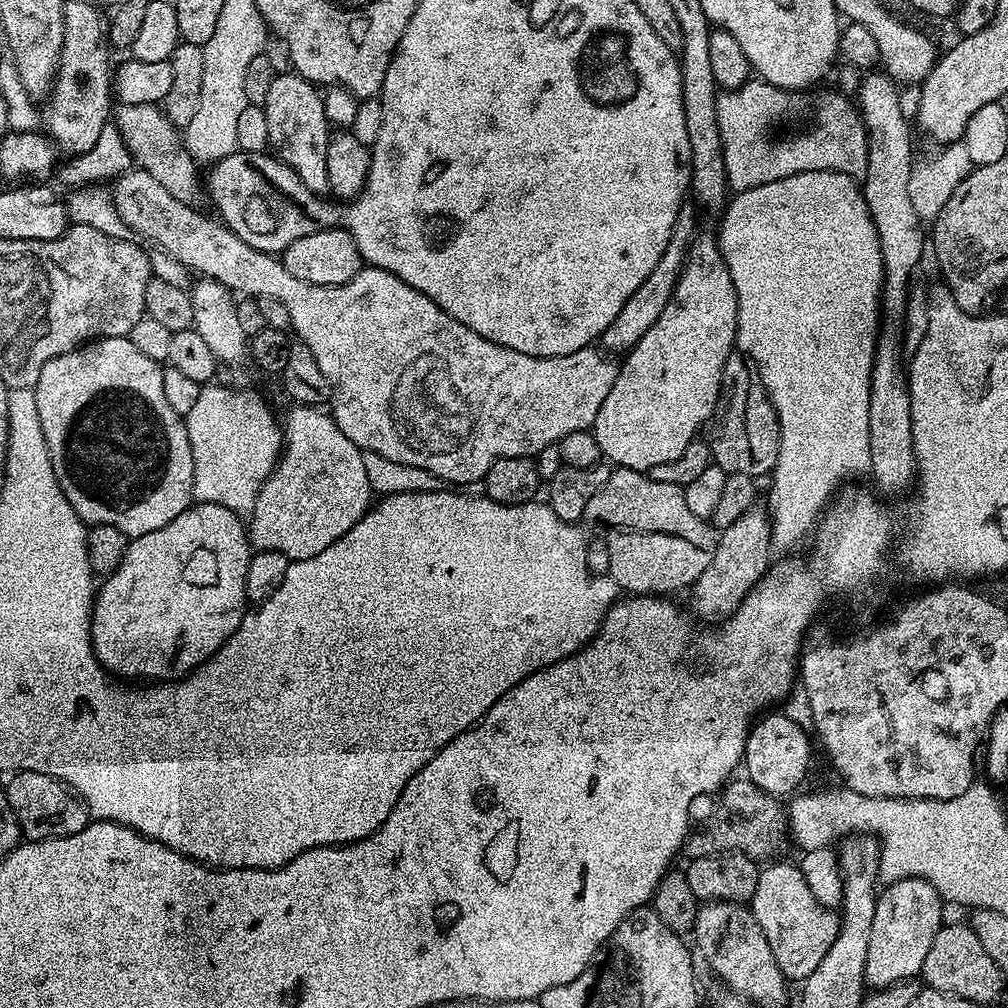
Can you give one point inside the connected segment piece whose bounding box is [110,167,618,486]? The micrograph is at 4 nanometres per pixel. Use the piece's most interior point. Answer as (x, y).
(408, 382)

